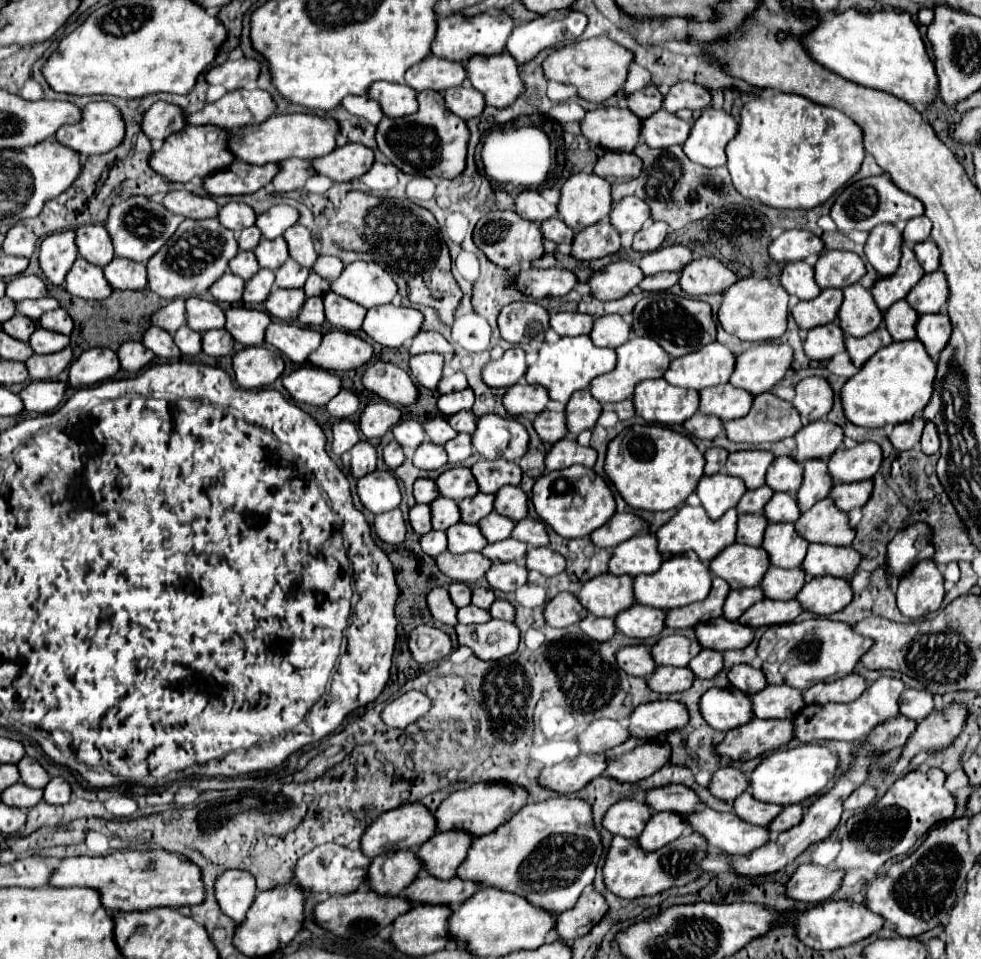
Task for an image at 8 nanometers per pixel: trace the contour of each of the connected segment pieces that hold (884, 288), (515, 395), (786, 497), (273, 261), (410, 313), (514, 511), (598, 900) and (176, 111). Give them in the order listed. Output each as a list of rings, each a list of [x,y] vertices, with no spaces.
[[[903,243],[901,245],[901,265],[899,265],[899,269],[889,277],[879,279],[871,289],[877,307],[881,311],[887,311],[893,303],[903,299],[911,291],[911,287],[923,277],[923,273],[925,271],[919,265],[911,245]]]
[[[515,383],[503,395],[503,407],[509,415],[519,413],[541,413],[549,403],[549,395],[541,385],[529,383]]]
[[[775,493],[773,499],[765,505],[763,513],[769,523],[781,523],[781,521],[795,523],[801,515],[795,497],[789,493]]]
[[[277,237],[273,241],[267,241],[267,239],[261,239],[261,243],[253,249],[253,253],[257,255],[257,261],[259,261],[259,267],[265,267],[265,269],[279,269],[287,259],[289,259],[289,251],[287,251],[287,243],[283,237]]]
[[[387,303],[367,309],[361,329],[379,345],[401,347],[419,333],[421,323],[423,315],[419,311]]]
[[[505,485],[501,491],[495,493],[493,511],[497,511],[503,517],[509,517],[511,521],[521,521],[527,517],[527,495],[521,487]]]
[[[587,887],[581,893],[577,905],[571,911],[563,911],[557,917],[557,923],[553,929],[557,933],[557,939],[571,943],[573,939],[587,935],[591,927],[597,925],[607,913],[605,905],[607,905],[605,899],[593,887]]]
[[[165,101],[153,103],[141,119],[141,131],[151,141],[165,141],[171,133],[177,133],[183,127],[185,127],[185,117],[181,113],[181,107]]]

